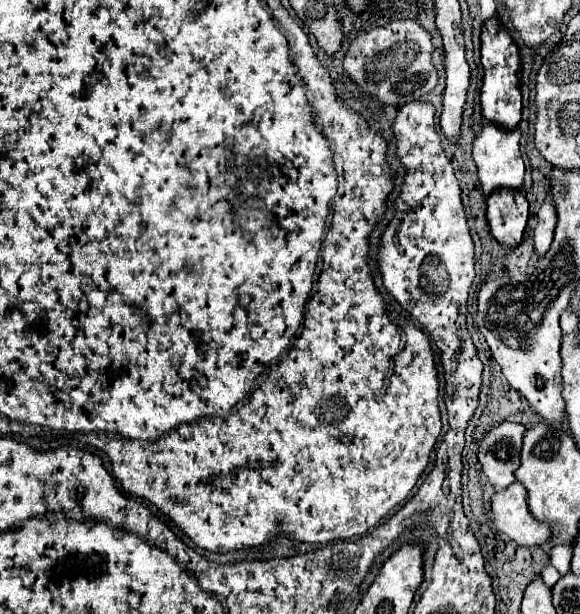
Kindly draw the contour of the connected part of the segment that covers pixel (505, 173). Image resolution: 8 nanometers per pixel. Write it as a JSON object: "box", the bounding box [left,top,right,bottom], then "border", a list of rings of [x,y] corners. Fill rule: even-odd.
{"box":[474,123,524,197],"border":[[[484,123],[482,133],[474,139],[474,161],[478,167],[478,177],[484,189],[484,195],[488,197],[494,189],[508,187],[518,189],[524,179],[524,161],[520,153],[520,129],[502,129],[496,123]]]}

